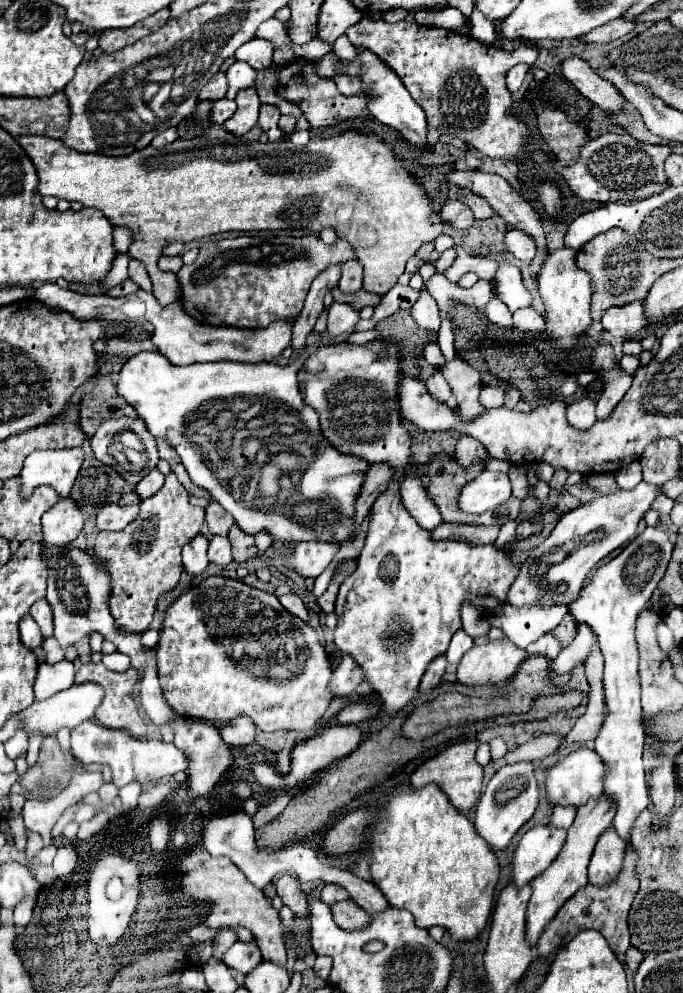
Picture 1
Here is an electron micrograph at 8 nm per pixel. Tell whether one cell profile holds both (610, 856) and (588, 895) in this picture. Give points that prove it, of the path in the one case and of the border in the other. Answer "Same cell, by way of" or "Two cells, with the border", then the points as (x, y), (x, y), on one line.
Two cells, with the border (589, 883), (600, 887), (613, 883), (620, 874), (620, 871), (622, 871), (626, 849), (629, 844)

